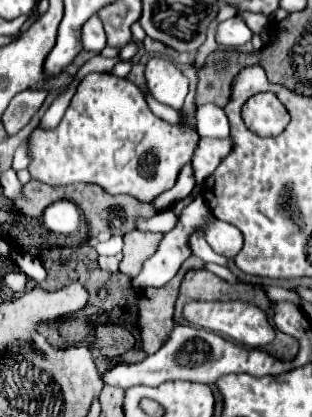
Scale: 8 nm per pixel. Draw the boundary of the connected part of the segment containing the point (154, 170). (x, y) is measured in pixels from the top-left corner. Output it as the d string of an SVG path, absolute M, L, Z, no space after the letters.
M89 73L79 83L61 123L48 131L37 127L29 136L29 173L53 187L95 183L111 195L125 193L147 201L175 185L179 167L191 159L197 141L191 125L177 127L155 117L131 81L107 73Z

